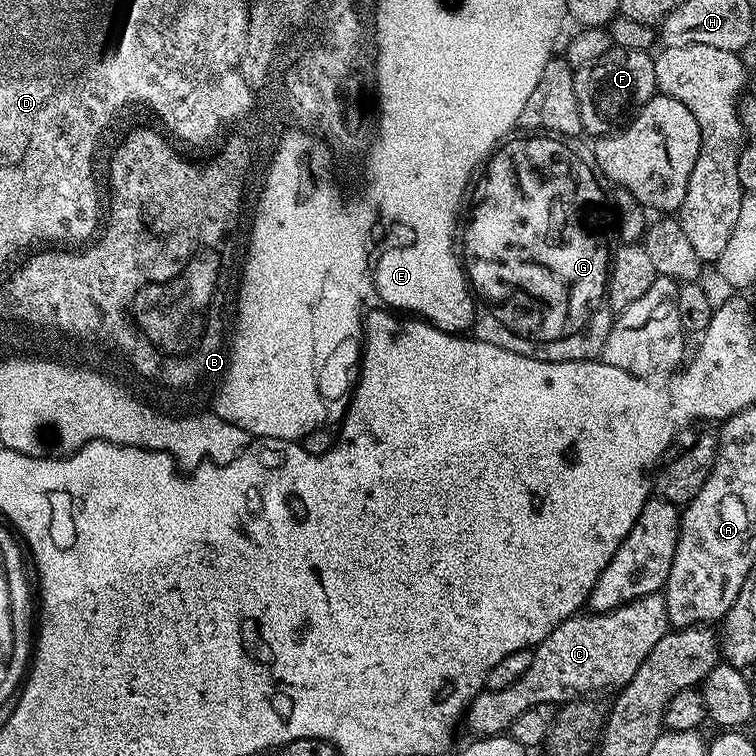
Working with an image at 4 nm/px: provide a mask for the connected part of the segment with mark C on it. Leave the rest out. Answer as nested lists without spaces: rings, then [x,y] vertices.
[[[660,592],[631,600],[609,612],[592,612],[587,614],[588,616],[584,615],[577,614],[569,620],[563,620],[553,632],[546,634],[543,642],[531,649],[530,666],[526,674],[522,674],[522,678],[514,682],[514,686],[506,686],[506,690],[497,692],[485,690],[472,699],[472,703],[466,709],[466,724],[468,720],[468,728],[472,731],[473,737],[499,736],[507,733],[511,729],[514,718],[518,718],[518,714],[526,714],[530,706],[539,704],[559,706],[596,694],[592,692],[610,691],[611,693],[613,690],[626,687],[630,678],[638,674],[638,666],[646,662],[646,654],[650,654],[650,650],[654,650],[654,646],[658,646],[660,639],[670,630],[666,602]]]

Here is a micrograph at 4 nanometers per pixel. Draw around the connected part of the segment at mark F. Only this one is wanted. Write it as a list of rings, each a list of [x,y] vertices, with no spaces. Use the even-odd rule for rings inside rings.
[[[613,46],[606,54],[602,54],[602,58],[598,58],[598,62],[590,62],[590,66],[582,66],[575,69],[576,77],[574,78],[574,95],[578,97],[578,114],[582,114],[582,126],[587,135],[592,135],[592,138],[607,138],[613,134],[619,133],[621,130],[633,123],[635,114],[639,108],[647,109],[651,105],[652,97],[657,95],[658,89],[656,87],[656,75],[654,74],[654,56],[651,51],[644,51],[642,49],[626,49],[617,48]]]

